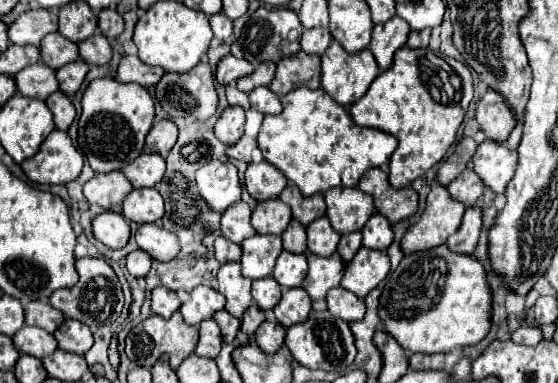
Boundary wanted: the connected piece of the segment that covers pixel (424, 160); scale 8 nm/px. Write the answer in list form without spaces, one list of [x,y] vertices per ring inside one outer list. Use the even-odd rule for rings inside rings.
[[[403,46],[395,52],[393,66],[373,80],[373,84],[361,100],[351,104],[349,114],[357,126],[369,126],[389,132],[399,140],[399,146],[393,152],[389,164],[389,182],[393,188],[399,190],[409,186],[415,178],[423,176],[447,154],[447,150],[455,142],[457,130],[463,122],[471,98],[473,80],[471,70],[465,64],[447,56],[439,56],[429,48],[413,50]],[[437,74],[457,74],[461,84],[457,86],[453,96],[449,96],[445,88],[439,90],[439,100],[429,92],[429,80]]]

